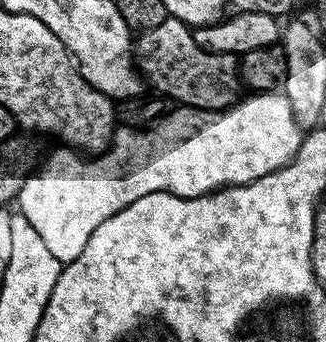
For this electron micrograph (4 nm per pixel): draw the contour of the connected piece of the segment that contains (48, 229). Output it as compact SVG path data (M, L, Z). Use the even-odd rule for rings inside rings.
M254 92L249 96L251 98L243 97L241 100L235 102L234 105L228 107L227 110L174 108L178 110L171 109L169 113L159 118L158 121L149 128L115 129L109 147L101 151L97 156L83 156L81 153L75 152L70 148L58 148L62 150L56 151L47 162L45 159L45 161L41 163L40 169L31 174L30 177L27 178L26 183L22 185L16 199L17 209L28 220L28 224L32 224L32 228L36 228L36 233L42 237L44 245L52 251L52 256L56 256L58 262L65 264L76 260L76 256L80 256L80 252L84 252L84 244L88 244L88 236L92 236L92 232L96 232L96 228L100 228L100 224L104 224L104 220L108 220L108 216L116 216L116 212L128 208L128 204L140 200L140 196L148 196L152 192L168 192L169 194L175 194L181 198L195 198L201 194L211 194L213 190L220 190L223 186L247 186L250 182L256 181L260 176L268 176L272 172L276 172L280 167L286 166L294 159L302 143L304 131L302 127L299 126L296 116L292 116L292 104L288 104L285 93Z

